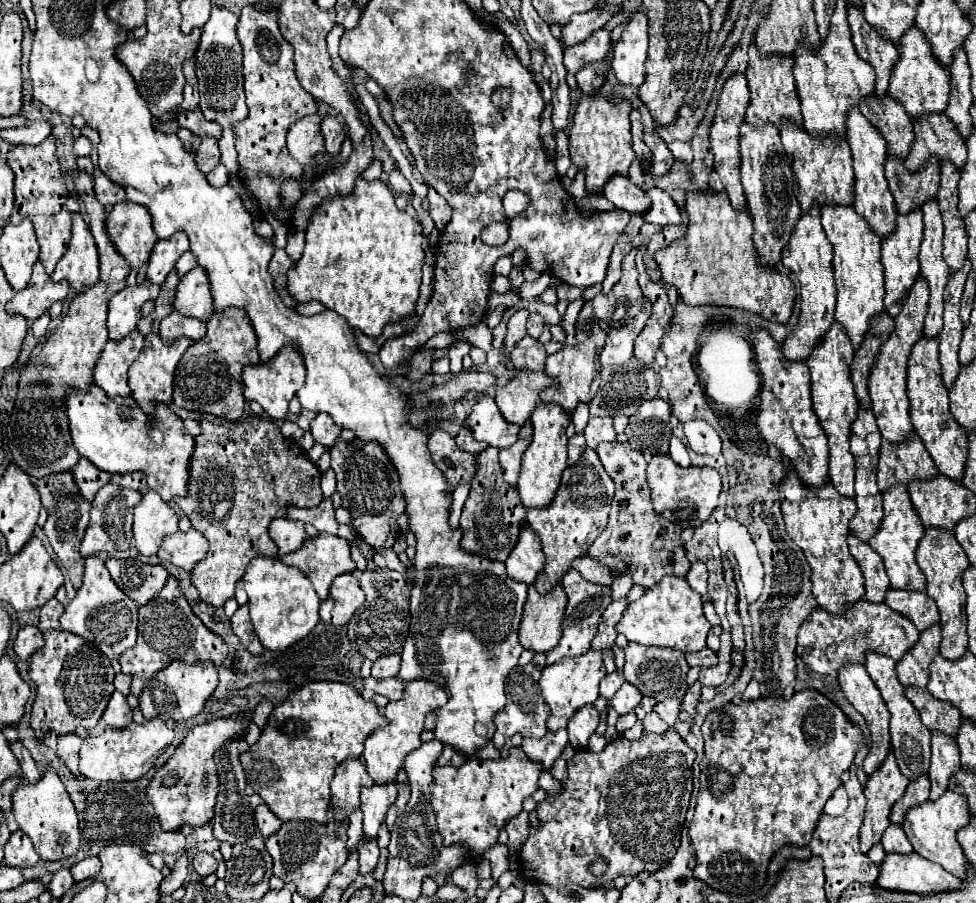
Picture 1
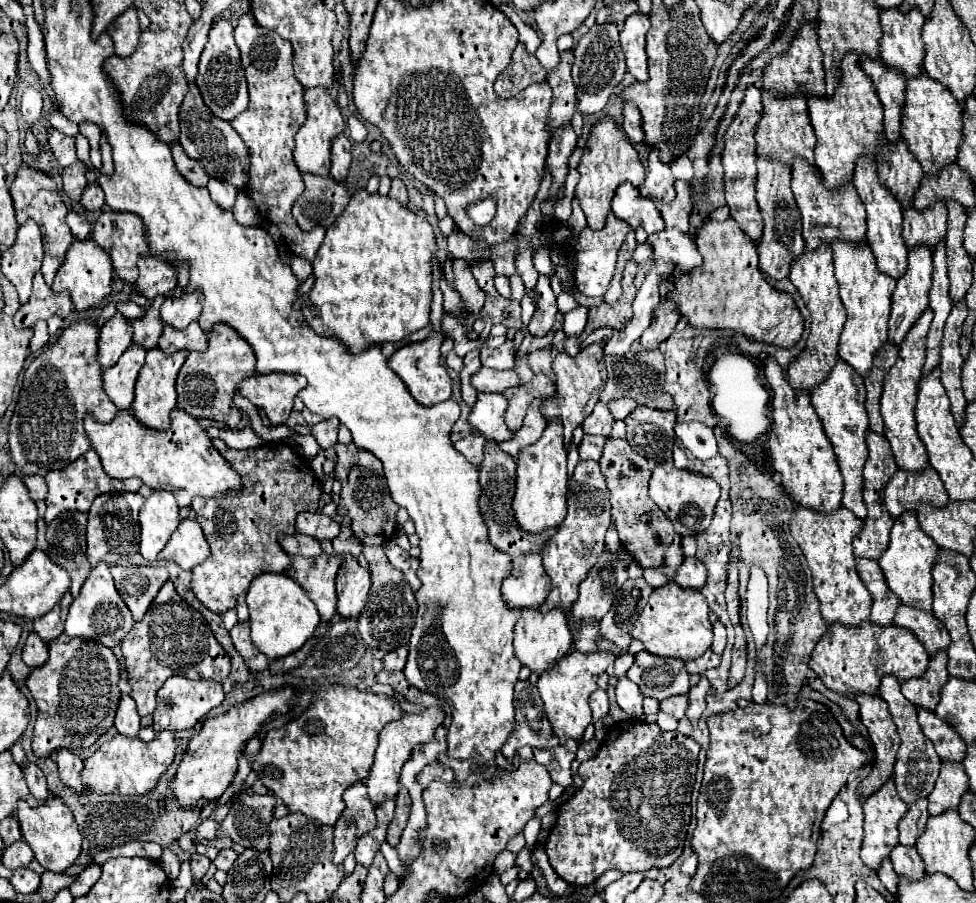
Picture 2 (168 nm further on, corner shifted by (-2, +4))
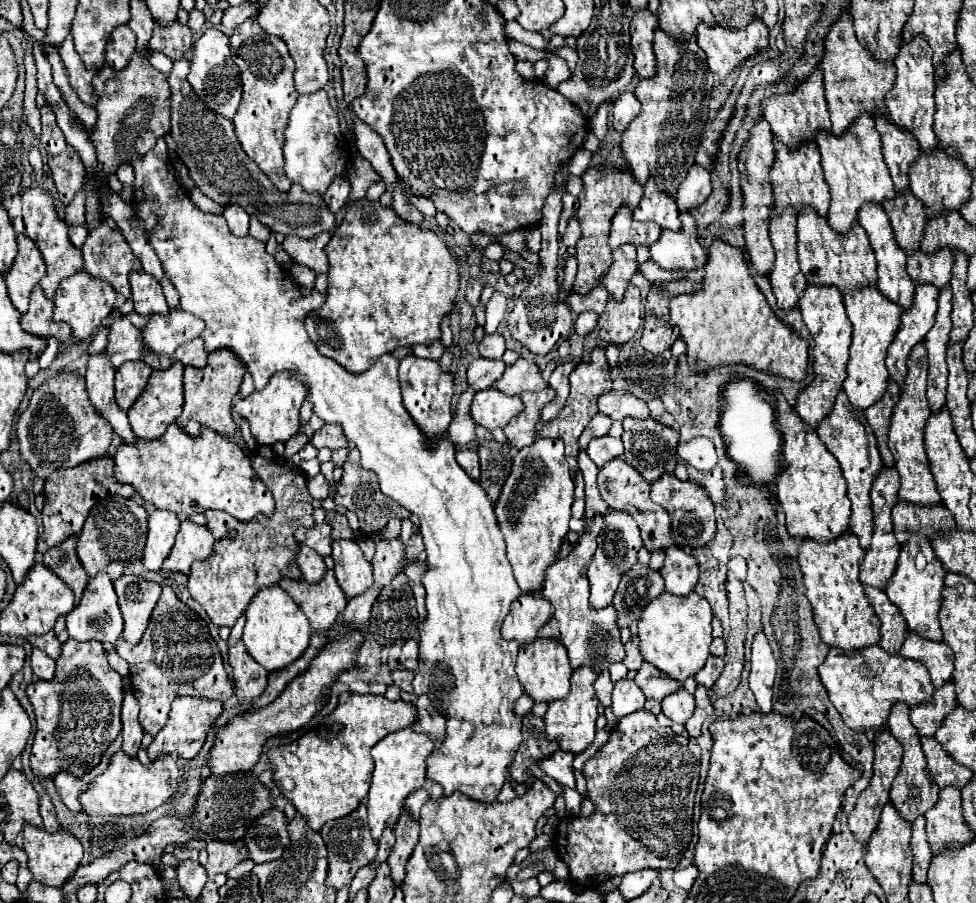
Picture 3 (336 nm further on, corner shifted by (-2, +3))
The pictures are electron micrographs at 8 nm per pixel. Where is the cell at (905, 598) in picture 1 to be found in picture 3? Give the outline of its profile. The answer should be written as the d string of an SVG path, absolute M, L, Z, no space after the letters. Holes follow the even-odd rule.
M908 634L900 654L904 658L922 662L928 668L934 688L940 688L944 686L944 682L950 682L954 672L954 654L946 642L930 642L918 638L916 634Z

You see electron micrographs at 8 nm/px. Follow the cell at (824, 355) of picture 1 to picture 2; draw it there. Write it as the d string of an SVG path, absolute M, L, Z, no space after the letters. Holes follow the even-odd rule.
M840 357L836 359L836 365L832 367L824 383L812 389L812 405L824 425L824 433L828 435L834 447L834 453L838 457L838 465L844 477L842 505L846 505L860 519L866 517L866 507L862 501L862 467L868 457L868 449L864 443L864 435L868 429L868 415L864 409L864 399L866 399L866 389L864 389L862 377L848 363L840 361Z

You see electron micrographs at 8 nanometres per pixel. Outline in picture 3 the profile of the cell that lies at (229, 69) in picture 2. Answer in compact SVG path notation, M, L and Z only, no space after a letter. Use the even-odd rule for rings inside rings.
M210 28L202 34L202 38L194 44L192 68L188 74L188 82L192 90L198 94L198 98L210 108L216 110L216 114L222 114L224 118L230 118L236 114L236 108L242 98L242 82L238 74L238 66L232 60L230 48L228 48L228 36L224 36L218 28Z

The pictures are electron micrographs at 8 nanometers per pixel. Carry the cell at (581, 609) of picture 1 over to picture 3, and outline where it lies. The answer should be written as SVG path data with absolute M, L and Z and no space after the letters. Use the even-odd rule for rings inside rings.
M608 508L608 512L604 514L604 526L602 526L602 532L600 532L600 538L598 538L596 554L592 556L592 560L588 564L590 604L594 608L604 608L604 606L608 606L612 602L622 574L632 564L638 562L636 554L638 554L640 548L642 548L642 538L640 538L640 530L636 526L636 520L630 514L624 514L624 510Z

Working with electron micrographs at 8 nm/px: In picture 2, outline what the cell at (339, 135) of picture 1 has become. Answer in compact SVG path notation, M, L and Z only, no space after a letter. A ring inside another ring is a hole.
M340 133L332 141L332 169L330 169L330 177L334 177L336 181L342 181L344 177L348 177L350 147L352 145L350 145L350 139L348 139L346 133Z

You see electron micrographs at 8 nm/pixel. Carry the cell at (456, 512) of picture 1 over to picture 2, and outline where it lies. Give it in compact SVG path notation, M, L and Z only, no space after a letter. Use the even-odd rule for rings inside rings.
M478 393L478 401L468 415L468 425L496 443L512 439L514 433L504 423L506 405L508 401L498 393Z

